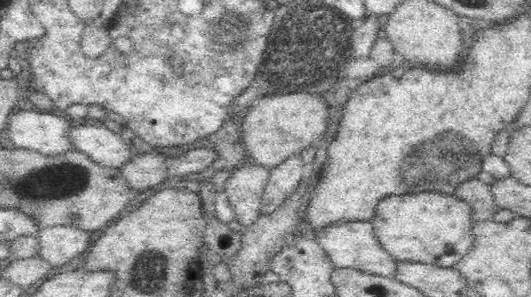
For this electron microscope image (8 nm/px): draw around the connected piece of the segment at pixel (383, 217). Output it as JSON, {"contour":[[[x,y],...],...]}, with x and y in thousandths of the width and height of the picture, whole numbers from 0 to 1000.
{"contour":[[[795,643],[772,653],[721,660],[704,687],[704,724],[695,737],[699,788],[719,845],[744,879],[780,875],[821,896],[847,896],[855,869],[821,862],[864,862],[885,835],[883,704],[874,677],[851,657]]]}

